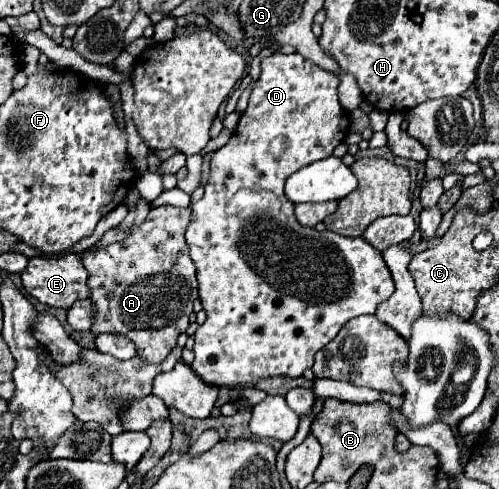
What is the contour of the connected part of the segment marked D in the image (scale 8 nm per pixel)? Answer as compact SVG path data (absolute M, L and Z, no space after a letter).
M273 53L267 59L261 61L261 75L253 87L253 93L249 97L249 105L243 111L231 139L215 151L213 159L211 159L211 177L209 183L205 187L205 195L201 201L191 203L191 211L193 211L193 221L187 227L185 239L189 245L189 255L197 267L197 281L199 281L199 299L203 303L203 309L207 311L207 319L203 325L199 325L199 329L195 331L195 359L191 363L191 369L209 385L217 385L217 387L251 387L257 379L261 377L275 377L275 375L285 375L285 377L301 377L305 369L309 369L313 365L313 357L317 351L321 351L337 333L339 329L351 321L353 317L359 315L367 315L367 313L375 313L377 307L387 301L393 295L393 279L391 273L381 257L381 253L371 247L365 239L361 237L343 237L343 235L335 235L333 231L315 231L311 227L303 227L299 225L299 221L293 215L293 203L285 197L283 193L283 185L285 179L295 173L297 169L325 159L333 153L333 149L347 137L349 133L349 117L347 111L341 107L339 99L337 99L337 85L339 85L339 75L327 69L321 69L319 65L303 59L301 55L293 53L293 55L281 55L281 53Z

